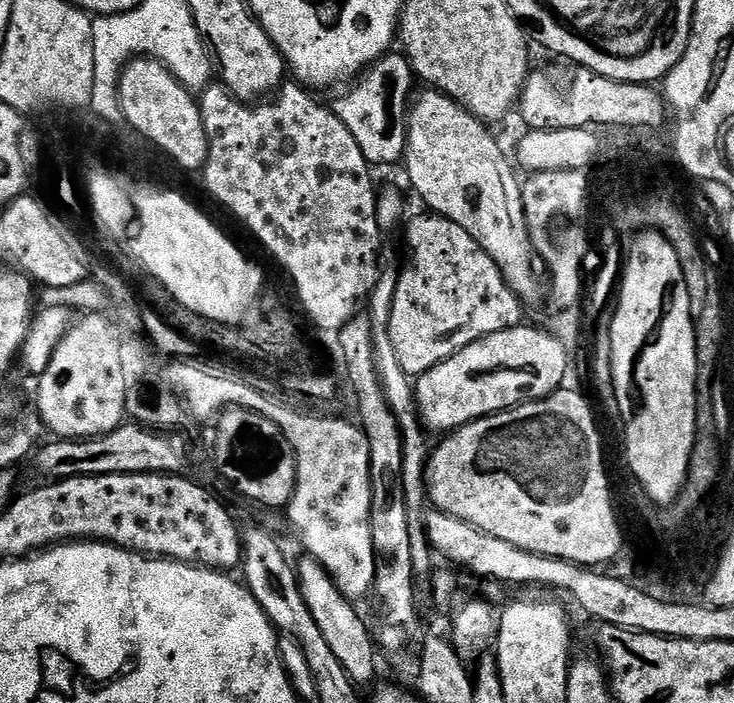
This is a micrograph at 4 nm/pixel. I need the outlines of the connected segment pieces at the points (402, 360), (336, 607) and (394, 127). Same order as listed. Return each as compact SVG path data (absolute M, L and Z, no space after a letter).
M427 215L418 217L408 228L408 265L403 265L396 284L389 318L389 336L398 365L411 378L419 378L422 373L458 354L458 350L490 334L521 327L523 320L520 319L525 311L522 301L504 281L494 258L490 258L490 254L486 254L486 250L482 250L466 230L462 230L462 226L444 216Z
M303 557L303 561L297 563L297 576L299 588L314 617L314 622L325 635L330 650L337 655L338 662L342 663L353 684L363 686L370 683L376 674L376 642L374 634L370 632L363 618L358 614L353 601L347 600L334 586L328 571L312 557Z
M389 54L376 61L344 96L332 104L335 115L353 134L369 164L400 164L408 146L408 113L413 99L414 73L408 57Z

